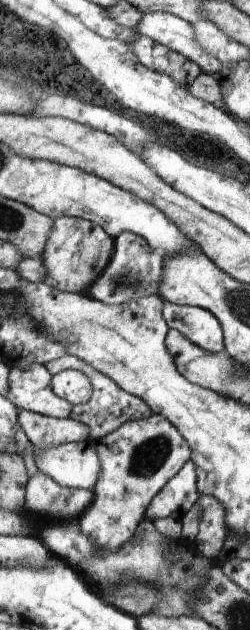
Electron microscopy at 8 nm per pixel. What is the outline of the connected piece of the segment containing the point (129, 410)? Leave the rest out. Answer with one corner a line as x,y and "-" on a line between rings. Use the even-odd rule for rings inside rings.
66,355
65,357
56,359
53,362
49,362
45,367
50,369
52,375
70,369
77,370
84,373
84,375
91,380
91,385
94,388
94,397
91,398
87,404
77,404
71,412
71,418
81,422
89,428
90,434
88,441
90,439
96,441
104,438
106,435
118,430
125,422
150,418
153,415
151,407
146,403
146,401
123,391
123,389
120,388
110,376
103,375
102,372
96,371
91,364
85,363
84,360
79,359
77,356

